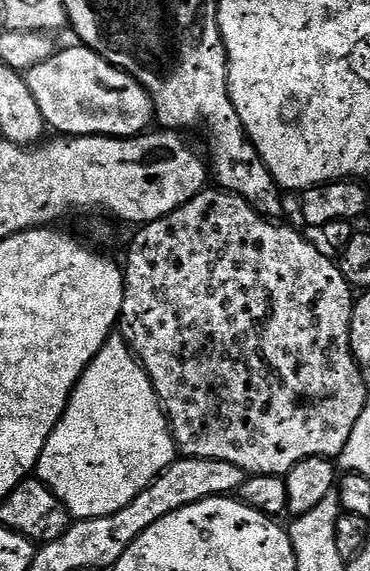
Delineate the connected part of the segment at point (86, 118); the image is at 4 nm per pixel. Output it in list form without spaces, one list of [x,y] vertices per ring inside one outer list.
[[[81,44],[64,50],[59,49],[48,60],[32,67],[26,72],[34,100],[43,114],[45,123],[62,136],[116,136],[124,139],[141,135],[155,119],[153,100],[140,83],[128,72],[113,66],[108,60],[98,55],[92,48]]]

